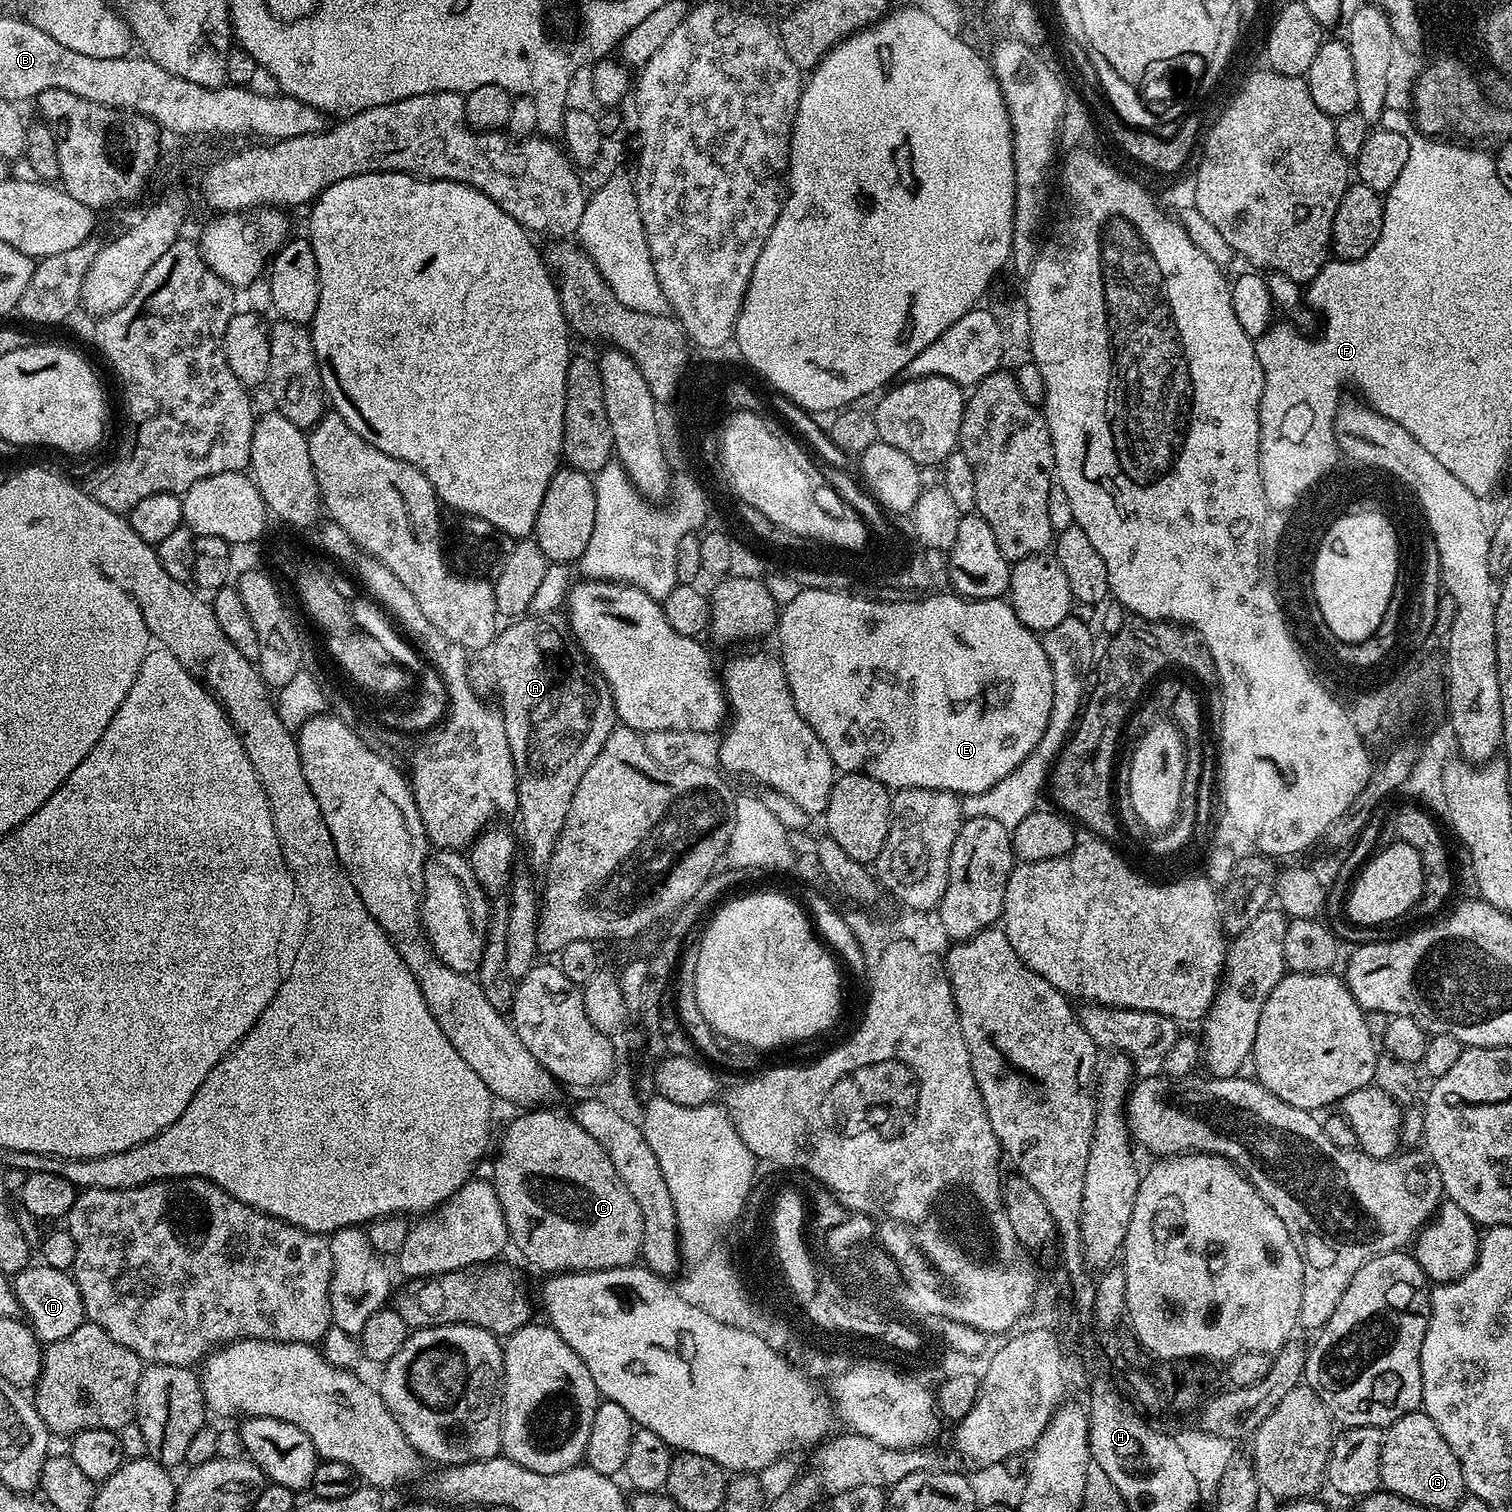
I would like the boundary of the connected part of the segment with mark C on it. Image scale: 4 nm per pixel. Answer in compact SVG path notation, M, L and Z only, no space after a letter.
M524 1110L509 1126L500 1140L500 1153L492 1164L490 1182L498 1194L502 1214L506 1218L511 1247L517 1248L544 1274L561 1272L593 1272L635 1265L641 1259L642 1210L622 1186L622 1178L614 1170L614 1162L582 1130L571 1115L559 1116L556 1110Z

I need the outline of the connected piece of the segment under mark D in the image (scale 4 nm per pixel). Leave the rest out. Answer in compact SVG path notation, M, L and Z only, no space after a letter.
M36 1262L13 1275L11 1281L27 1323L32 1333L40 1339L41 1345L47 1346L58 1342L68 1337L73 1330L78 1330L78 1326L85 1324L82 1294L71 1271L54 1270L54 1266Z

